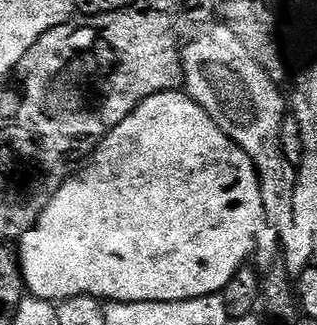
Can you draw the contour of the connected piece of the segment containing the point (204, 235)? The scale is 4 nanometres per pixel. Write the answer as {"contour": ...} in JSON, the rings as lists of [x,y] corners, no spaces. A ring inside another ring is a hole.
{"contour":[[[175,90],[158,91],[156,95],[143,100],[130,115],[125,116],[102,136],[100,143],[103,144],[96,149],[91,164],[76,179],[68,178],[54,188],[53,194],[40,210],[35,226],[21,240],[23,251],[21,247],[19,256],[25,287],[34,298],[62,301],[92,295],[100,301],[112,299],[115,303],[136,303],[135,305],[180,303],[186,299],[226,292],[229,281],[233,281],[237,272],[254,256],[257,219],[262,212],[259,181],[255,175],[254,165],[247,159],[247,154],[208,117],[205,109],[201,109],[201,105],[192,101],[190,94]]]}

